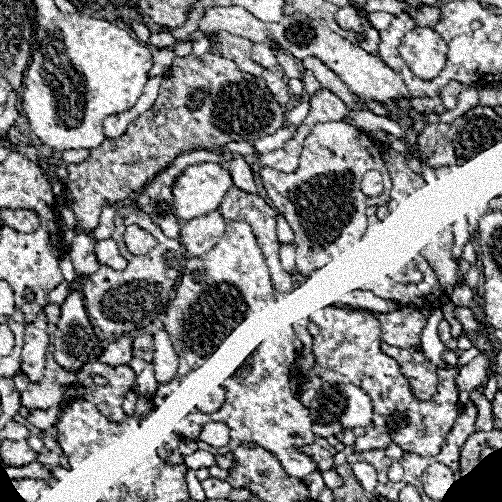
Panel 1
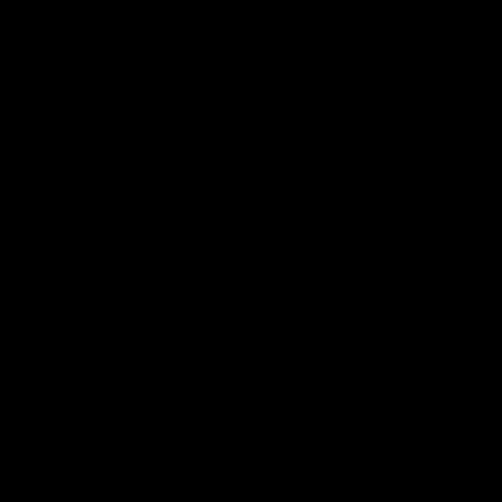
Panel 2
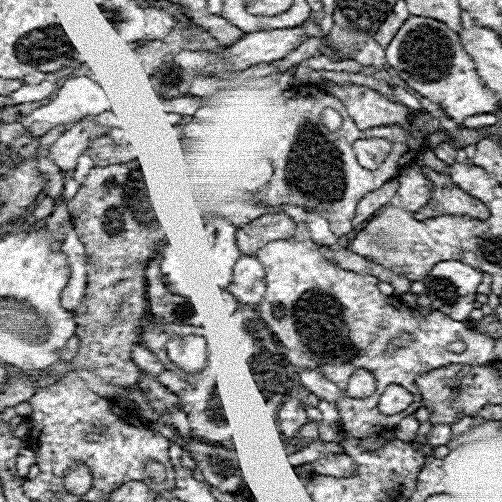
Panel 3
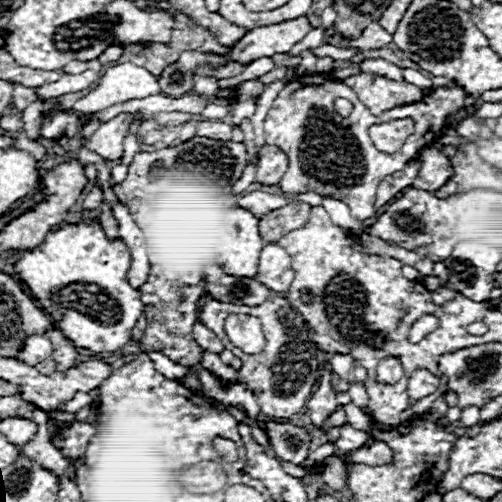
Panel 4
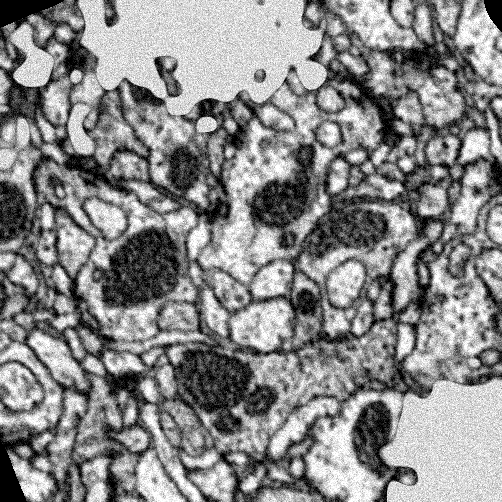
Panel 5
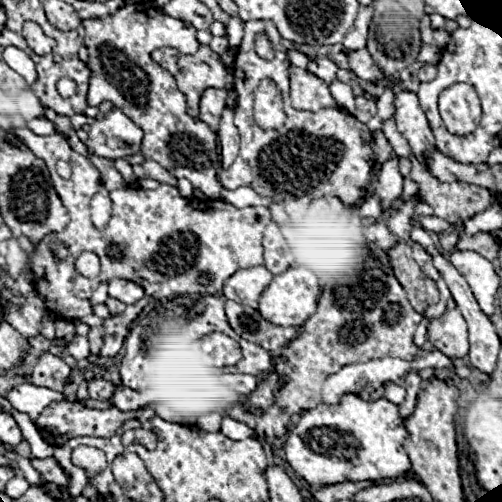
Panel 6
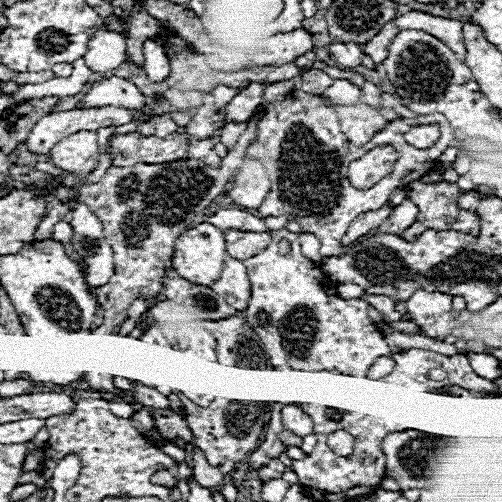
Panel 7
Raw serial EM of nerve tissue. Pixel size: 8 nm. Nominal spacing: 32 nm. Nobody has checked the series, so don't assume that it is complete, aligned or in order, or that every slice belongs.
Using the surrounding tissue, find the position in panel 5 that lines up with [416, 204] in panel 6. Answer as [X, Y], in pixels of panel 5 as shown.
[121, 394]

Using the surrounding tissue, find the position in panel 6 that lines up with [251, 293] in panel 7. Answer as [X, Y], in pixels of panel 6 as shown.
[234, 274]

